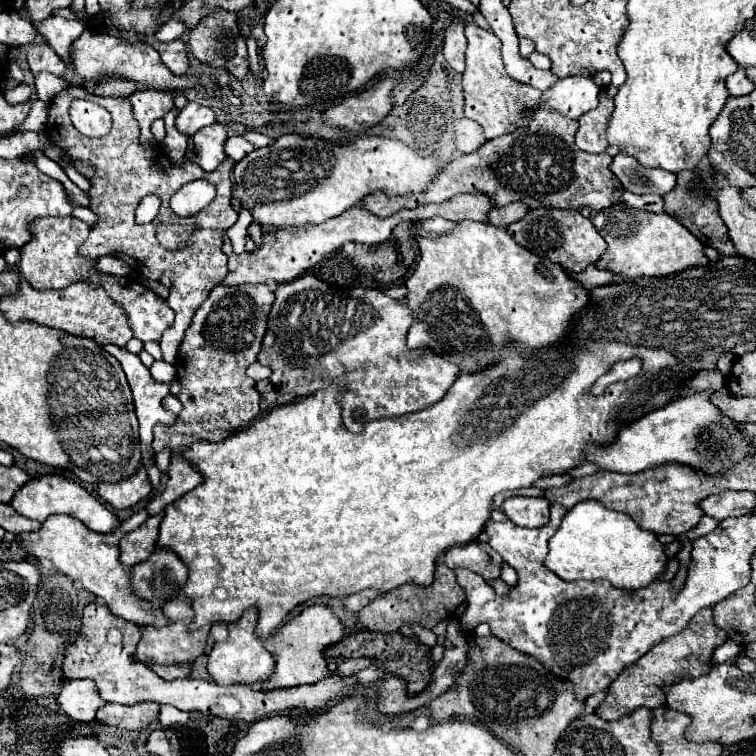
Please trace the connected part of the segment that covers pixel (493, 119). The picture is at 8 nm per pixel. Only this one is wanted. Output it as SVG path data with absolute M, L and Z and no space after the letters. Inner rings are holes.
M466 23L466 37L468 37L466 71L464 71L464 79L462 79L464 97L466 97L464 115L468 119L480 123L484 127L484 133L488 139L506 135L506 133L530 123L534 111L538 109L542 91L534 89L530 85L524 85L520 81L514 81L506 73L504 61L500 55L502 43L494 33L484 31L474 23Z

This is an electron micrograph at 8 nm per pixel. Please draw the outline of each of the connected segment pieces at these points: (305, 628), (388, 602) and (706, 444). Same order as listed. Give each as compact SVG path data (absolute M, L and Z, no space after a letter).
M326 605L306 607L298 617L294 617L290 623L286 623L278 633L264 639L264 647L274 655L276 665L274 665L274 673L270 675L270 679L262 681L262 691L318 683L320 679L330 677L330 675L350 677L350 675L358 673L360 669L370 667L372 665L370 659L340 659L340 665L334 673L328 669L328 659L324 657L324 651L328 647L336 645L342 637L344 637L344 627L340 625L340 621L336 619L336 615L332 613L330 607L326 607Z
M444 563L436 565L434 583L430 587L418 587L418 585L402 585L398 589L392 589L388 593L380 593L376 599L372 599L362 611L356 613L356 625L360 625L366 631L380 631L380 633L398 633L400 627L418 623L424 629L432 629L438 621L448 619L454 615L458 605L466 601L466 595L462 587L456 583L456 575L452 569L448 569Z
M714 391L686 395L670 401L670 405L664 405L654 413L646 413L646 417L640 417L632 425L626 425L626 429L620 429L618 441L614 441L614 445L606 445L606 449L586 445L586 461L616 473L640 473L672 461L702 469L708 475L724 473L748 453L750 443L744 441L742 433L738 433L738 423L724 417L710 403L712 393Z

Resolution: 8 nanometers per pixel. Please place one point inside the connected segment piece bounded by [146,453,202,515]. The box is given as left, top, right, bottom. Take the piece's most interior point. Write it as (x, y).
(183, 477)

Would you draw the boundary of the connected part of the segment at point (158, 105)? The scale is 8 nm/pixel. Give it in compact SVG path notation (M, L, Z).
M144 89L130 95L130 103L134 105L134 115L142 129L140 143L156 145L154 137L150 137L150 125L156 119L164 117L174 107L174 93L162 93L158 89Z

